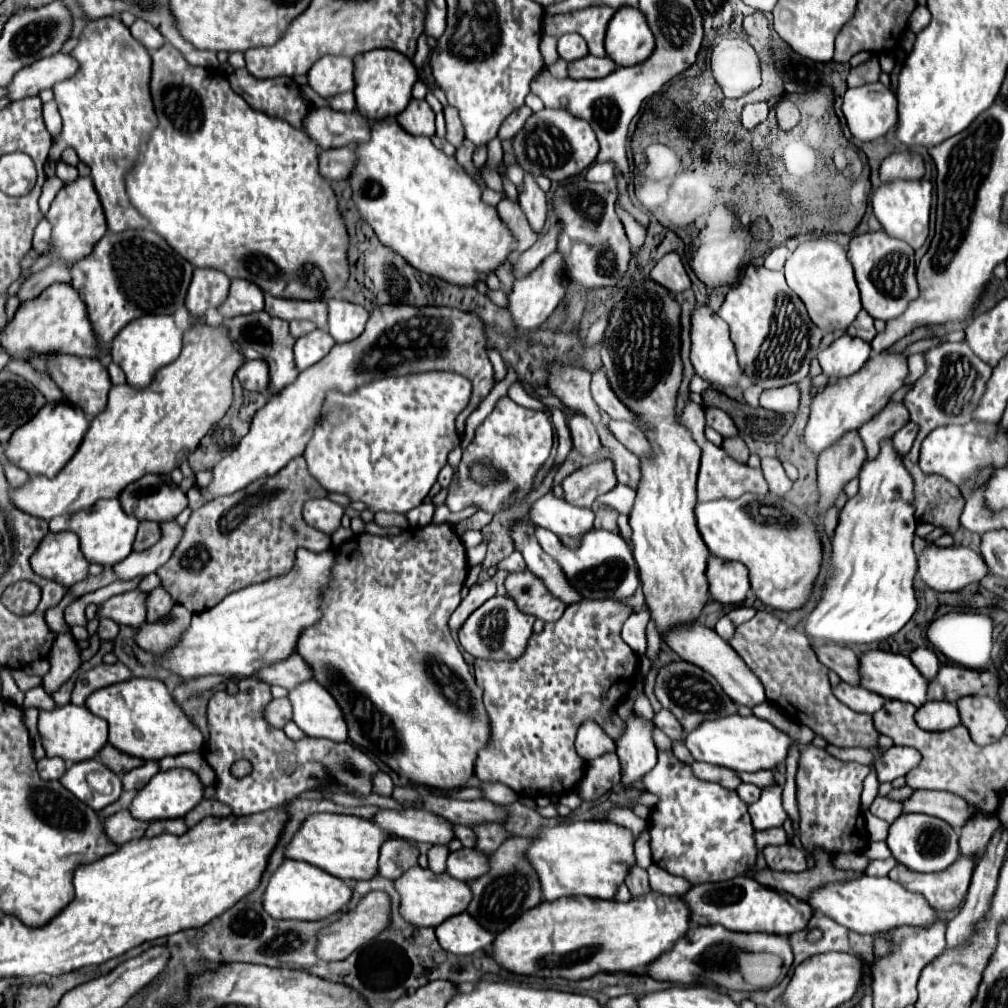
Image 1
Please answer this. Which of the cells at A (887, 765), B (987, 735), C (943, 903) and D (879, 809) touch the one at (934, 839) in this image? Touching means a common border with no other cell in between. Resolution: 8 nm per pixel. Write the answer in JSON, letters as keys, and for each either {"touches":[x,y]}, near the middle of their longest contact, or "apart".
{"A":"apart","B":"apart","C":{"touches":[928,872]},"D":{"touches":[895,818]}}

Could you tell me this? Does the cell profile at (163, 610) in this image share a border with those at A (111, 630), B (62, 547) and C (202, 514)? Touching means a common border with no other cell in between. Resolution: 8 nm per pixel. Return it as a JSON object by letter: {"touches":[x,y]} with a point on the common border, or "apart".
{"A":"apart","B":"apart","C":{"touches":[168,593]}}

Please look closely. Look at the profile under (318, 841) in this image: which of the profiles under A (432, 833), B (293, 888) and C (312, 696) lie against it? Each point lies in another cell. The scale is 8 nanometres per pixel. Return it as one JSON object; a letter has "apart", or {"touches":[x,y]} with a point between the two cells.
{"A":{"touches":[379,827]},"B":{"touches":[319,868]},"C":"apart"}

